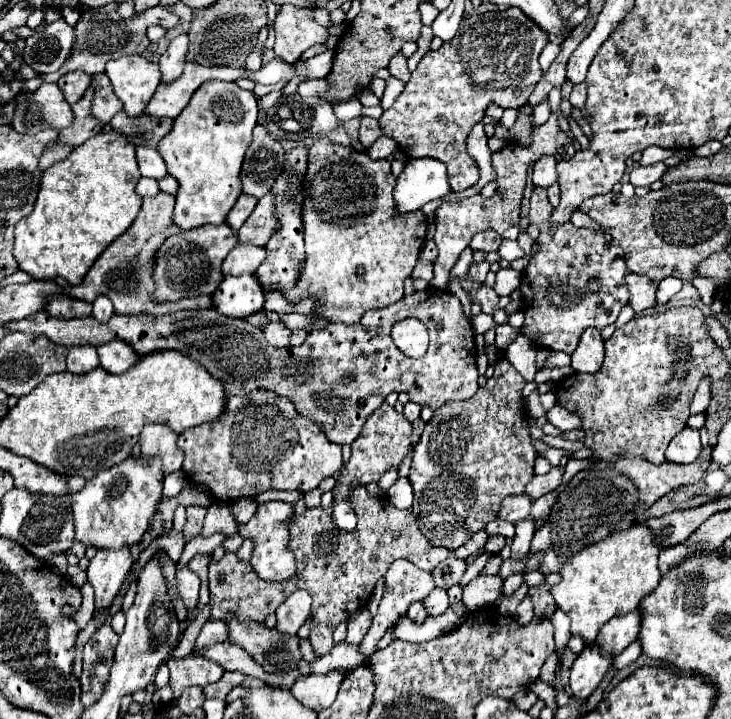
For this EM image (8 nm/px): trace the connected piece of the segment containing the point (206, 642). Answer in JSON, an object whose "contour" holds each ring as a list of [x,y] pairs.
{"contour":[[[207,620],[195,640],[195,650],[209,648],[213,644],[227,640],[227,626],[223,620]]]}

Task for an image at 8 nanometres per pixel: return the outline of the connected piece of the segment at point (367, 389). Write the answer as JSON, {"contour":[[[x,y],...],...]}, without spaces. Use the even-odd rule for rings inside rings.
{"contour":[[[431,286],[423,292],[403,296],[387,308],[367,310],[357,324],[329,322],[323,330],[313,330],[297,348],[275,348],[267,344],[257,326],[223,316],[215,312],[215,308],[179,310],[165,316],[113,314],[107,324],[99,324],[93,316],[59,320],[47,316],[43,310],[19,322],[7,322],[5,326],[17,332],[49,336],[55,344],[63,346],[99,346],[121,338],[129,342],[135,352],[141,352],[141,356],[157,350],[179,350],[203,364],[213,378],[221,380],[227,398],[243,396],[255,388],[271,390],[289,398],[297,412],[315,420],[335,444],[351,444],[359,436],[365,418],[385,402],[389,392],[407,392],[411,402],[427,404],[435,410],[449,400],[467,400],[479,388],[473,326],[455,294]],[[403,318],[417,318],[427,326],[429,348],[423,358],[407,358],[395,346],[391,328]]]}

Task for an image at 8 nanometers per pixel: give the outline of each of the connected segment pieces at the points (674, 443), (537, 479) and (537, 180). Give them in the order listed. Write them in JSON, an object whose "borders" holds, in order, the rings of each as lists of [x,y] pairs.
{"borders":[[[[685,426],[667,446],[665,458],[669,462],[675,464],[691,464],[697,460],[701,452],[701,440],[699,440],[699,432],[695,428]]],[[[555,466],[551,468],[551,472],[543,474],[543,476],[533,476],[533,480],[527,484],[525,494],[529,494],[531,498],[539,498],[551,490],[555,490],[561,482],[563,482],[563,466]]],[[[541,156],[535,166],[533,166],[533,184],[541,188],[549,188],[551,184],[557,182],[557,172],[555,172],[557,160],[553,156]]]]}

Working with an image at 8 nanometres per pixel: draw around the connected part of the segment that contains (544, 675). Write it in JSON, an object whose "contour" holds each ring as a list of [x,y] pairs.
{"contour":[[[553,652],[549,658],[547,658],[547,662],[543,664],[543,668],[541,668],[541,680],[543,682],[547,682],[547,684],[553,684],[553,680],[555,680],[555,664],[557,664],[557,654]]]}

